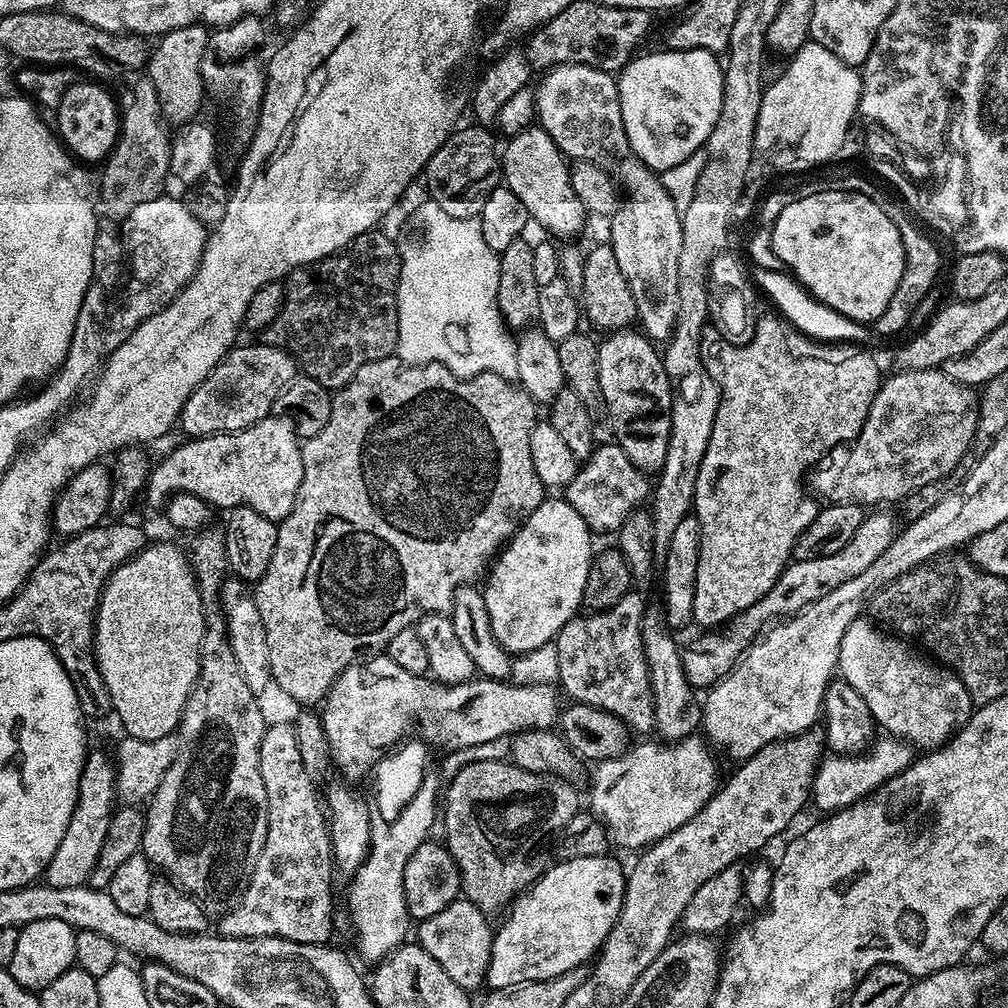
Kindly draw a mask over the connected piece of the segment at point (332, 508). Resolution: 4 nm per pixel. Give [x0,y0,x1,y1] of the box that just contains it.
[254,355,546,706]

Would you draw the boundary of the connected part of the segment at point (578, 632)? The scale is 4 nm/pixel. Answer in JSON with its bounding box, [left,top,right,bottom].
[554,591,656,733]

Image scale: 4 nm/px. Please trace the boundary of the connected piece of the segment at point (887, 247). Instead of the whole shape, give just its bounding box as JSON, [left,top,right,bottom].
[770,190,904,326]

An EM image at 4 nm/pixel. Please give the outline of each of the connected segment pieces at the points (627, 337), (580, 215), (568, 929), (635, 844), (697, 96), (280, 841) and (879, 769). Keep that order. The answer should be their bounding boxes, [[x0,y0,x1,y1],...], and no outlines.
[[598,326,672,474],[502,126,586,237],[487,854,625,987],[586,734,716,848],[618,48,724,174],[219,723,332,944],[810,738,913,814]]

